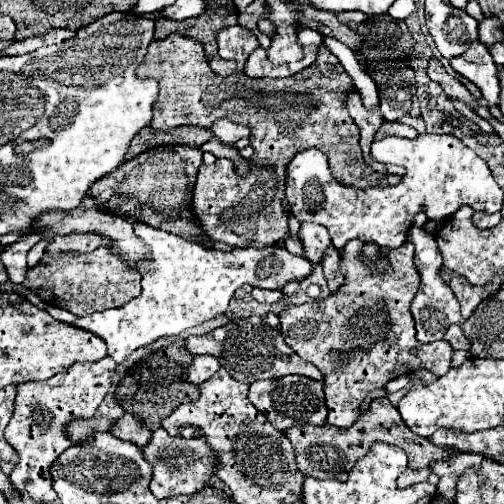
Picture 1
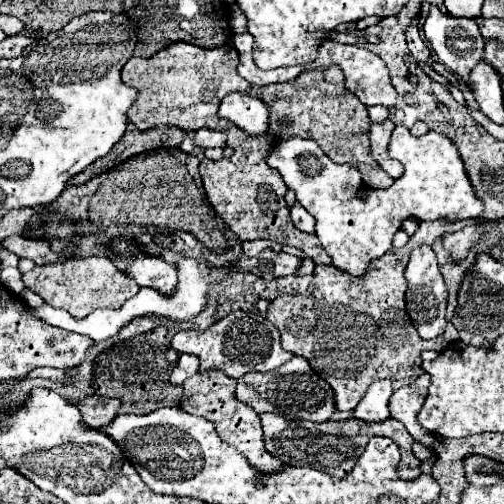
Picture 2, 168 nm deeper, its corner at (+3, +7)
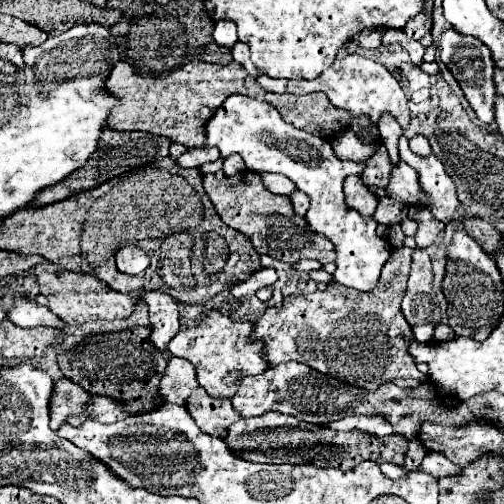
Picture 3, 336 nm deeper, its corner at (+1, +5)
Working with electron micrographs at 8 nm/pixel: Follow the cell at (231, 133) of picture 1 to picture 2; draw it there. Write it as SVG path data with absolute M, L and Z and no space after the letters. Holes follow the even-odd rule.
M199 129L199 131L195 131L193 139L195 139L197 147L223 147L227 141L227 131Z

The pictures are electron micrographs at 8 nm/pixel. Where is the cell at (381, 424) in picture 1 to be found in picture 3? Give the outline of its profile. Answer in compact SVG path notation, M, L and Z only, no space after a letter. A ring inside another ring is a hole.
M265 413L261 417L251 417L251 419L239 419L237 423L227 427L227 437L225 443L229 445L229 449L239 455L245 461L255 461L255 463L291 463L291 465L315 465L315 467L341 467L341 469L351 469L353 465L361 463L361 461L375 461L375 463L395 463L395 465L403 465L405 461L405 453L407 453L407 443L403 437L399 435L387 435L387 437L367 437L361 433L341 433L329 427L317 427L317 425L309 425L309 429L305 427L295 427L287 423L287 415L283 413Z

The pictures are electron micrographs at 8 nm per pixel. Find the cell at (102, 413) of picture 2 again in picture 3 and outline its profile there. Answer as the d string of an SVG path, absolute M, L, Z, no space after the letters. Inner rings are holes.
M61 377L59 381L53 383L53 399L49 399L49 427L53 431L59 429L59 425L63 425L67 421L67 417L77 415L85 409L89 399L89 393L85 389L81 389L79 385L75 385L73 381L69 381L67 377Z

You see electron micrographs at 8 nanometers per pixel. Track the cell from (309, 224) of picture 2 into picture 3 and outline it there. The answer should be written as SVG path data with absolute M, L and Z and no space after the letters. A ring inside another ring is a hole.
M295 189L295 191L289 195L289 199L291 199L291 203L293 203L293 209L295 209L295 213L303 217L303 215L307 213L307 209L309 209L309 197L307 197L303 191Z

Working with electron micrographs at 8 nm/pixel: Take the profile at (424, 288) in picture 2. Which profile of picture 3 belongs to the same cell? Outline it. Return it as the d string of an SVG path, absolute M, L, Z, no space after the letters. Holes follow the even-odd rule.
M415 249L407 293L403 297L403 315L411 325L415 339L421 343L433 339L433 327L441 319L431 281L431 259L425 249Z

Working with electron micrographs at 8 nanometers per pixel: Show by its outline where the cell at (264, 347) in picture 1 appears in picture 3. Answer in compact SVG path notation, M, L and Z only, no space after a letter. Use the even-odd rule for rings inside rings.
M207 309L203 311L195 327L179 331L169 341L169 353L175 357L183 357L195 365L197 381L211 397L231 399L237 393L243 377L259 375L269 367L263 359L261 343L257 339L249 339L251 331L253 325L249 321L237 323L215 309Z

